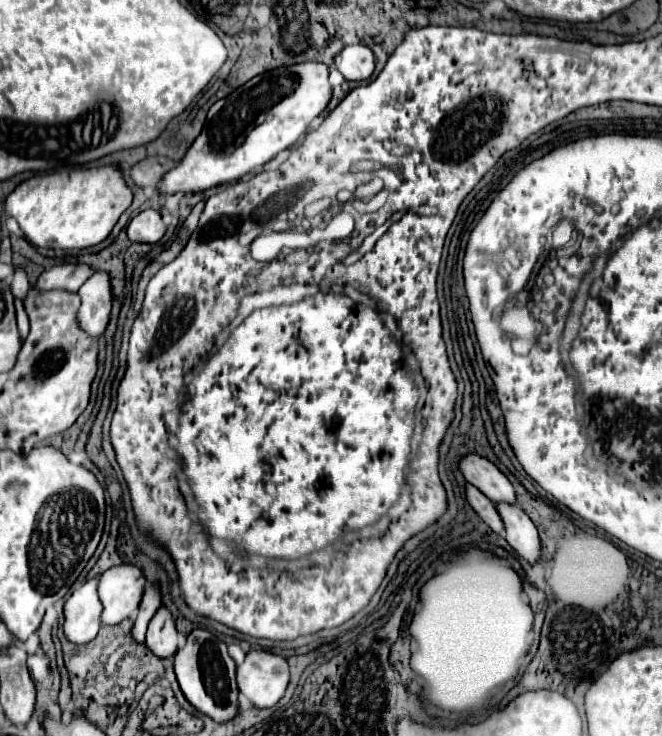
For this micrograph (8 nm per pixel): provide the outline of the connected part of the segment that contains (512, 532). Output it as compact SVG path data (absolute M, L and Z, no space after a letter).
M497 504L505 522L505 540L517 556L529 564L537 564L541 558L541 538L531 518L517 504Z

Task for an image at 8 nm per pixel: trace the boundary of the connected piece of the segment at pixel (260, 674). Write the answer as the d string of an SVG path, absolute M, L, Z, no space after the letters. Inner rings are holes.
M253 650L237 668L239 692L257 708L275 706L289 686L289 664L283 656L265 650Z

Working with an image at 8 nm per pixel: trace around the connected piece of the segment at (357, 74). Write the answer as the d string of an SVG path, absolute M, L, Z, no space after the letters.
M351 44L341 50L339 72L345 80L367 80L375 70L375 56L365 44Z

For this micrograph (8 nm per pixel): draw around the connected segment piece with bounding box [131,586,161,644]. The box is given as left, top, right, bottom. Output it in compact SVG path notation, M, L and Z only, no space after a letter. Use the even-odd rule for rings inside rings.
M155 586L147 588L145 594L143 594L143 600L141 600L141 604L139 604L133 630L131 630L131 636L133 636L133 640L135 640L137 644L143 644L143 642L145 642L147 626L149 626L151 618L155 616L155 612L159 610L159 606L161 606L161 596L159 596L157 588L155 588Z

